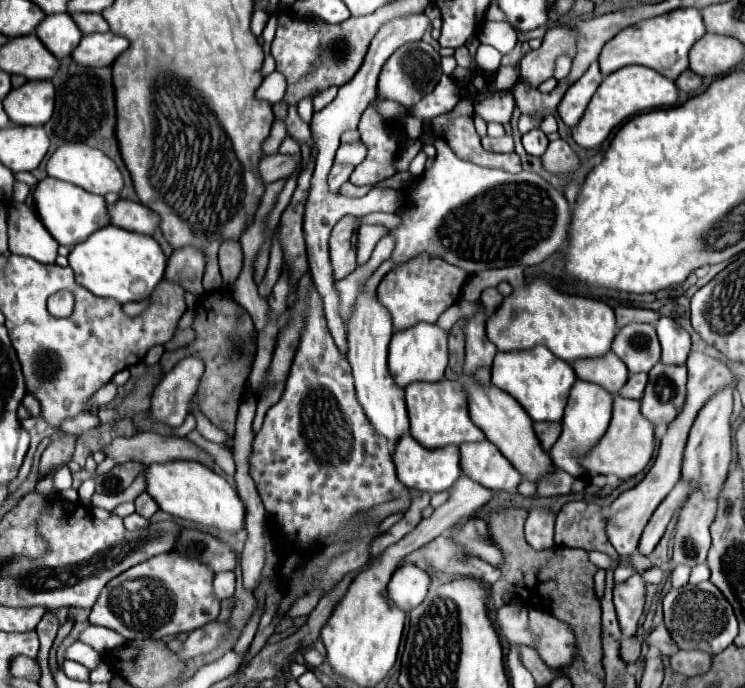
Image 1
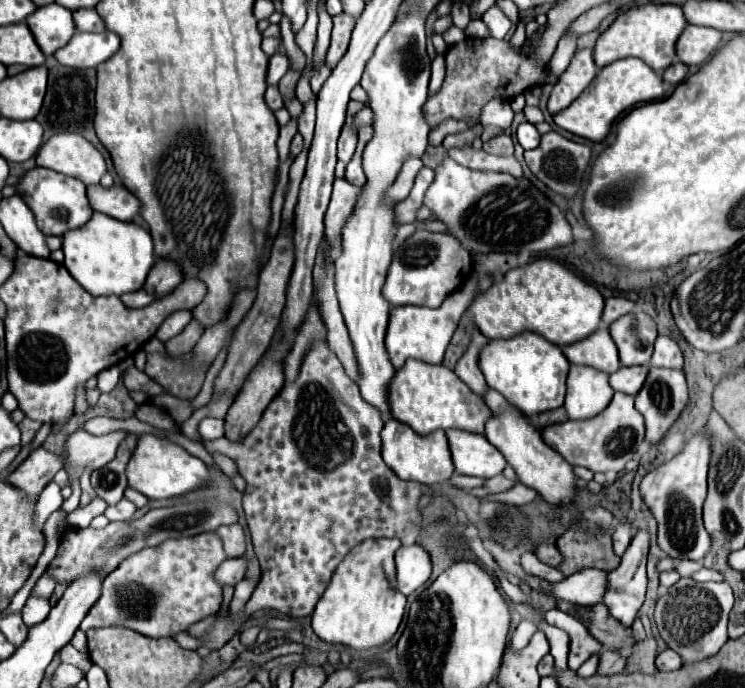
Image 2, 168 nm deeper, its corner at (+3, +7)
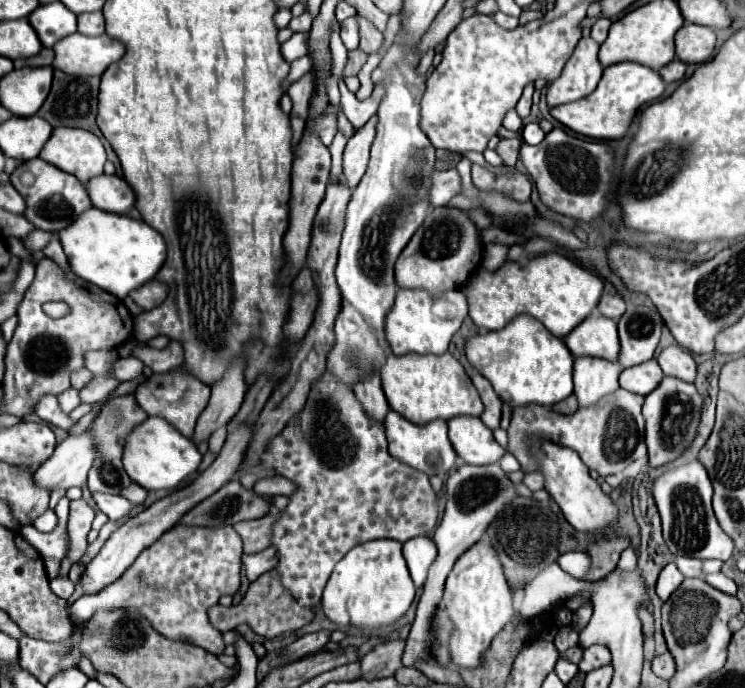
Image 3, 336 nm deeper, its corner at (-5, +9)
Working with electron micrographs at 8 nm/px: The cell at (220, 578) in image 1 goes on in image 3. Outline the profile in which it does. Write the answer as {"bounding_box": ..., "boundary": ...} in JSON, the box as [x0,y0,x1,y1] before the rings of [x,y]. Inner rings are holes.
{"bounding_box":[241,548,277,582],"boundary":[[[267,548],[267,550],[257,552],[257,554],[243,554],[241,560],[243,560],[249,582],[253,582],[257,576],[273,570],[277,564],[277,556],[275,556],[273,548]]]}

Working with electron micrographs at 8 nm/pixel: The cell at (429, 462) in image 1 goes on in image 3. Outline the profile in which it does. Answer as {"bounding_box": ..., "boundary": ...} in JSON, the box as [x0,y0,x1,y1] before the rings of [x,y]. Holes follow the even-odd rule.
{"bounding_box":[385,412,455,476],"boundary":[[[389,412],[385,418],[385,432],[389,440],[389,454],[403,464],[427,474],[427,476],[447,476],[455,470],[455,450],[447,436],[447,422],[429,422],[429,426],[417,426],[397,412]]]}

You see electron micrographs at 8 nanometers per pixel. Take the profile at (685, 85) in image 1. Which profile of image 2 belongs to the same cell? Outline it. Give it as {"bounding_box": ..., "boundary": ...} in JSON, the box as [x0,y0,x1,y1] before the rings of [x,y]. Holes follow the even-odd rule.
{"bounding_box":[663,62,687,86],"boundary":[[[673,62],[673,64],[663,72],[663,80],[669,82],[669,84],[673,84],[673,86],[681,84],[681,82],[685,80],[685,76],[687,76],[687,66],[681,64],[681,62]]]}

